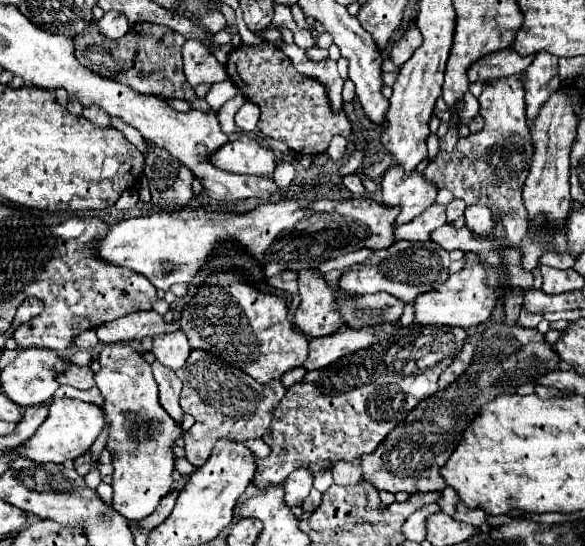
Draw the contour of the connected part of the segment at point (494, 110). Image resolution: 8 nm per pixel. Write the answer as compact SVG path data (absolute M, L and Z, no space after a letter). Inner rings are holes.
M515 74L509 78L497 78L491 80L489 84L485 84L479 102L481 102L481 116L485 118L485 128L479 134L469 134L467 138L459 138L455 150L451 152L439 152L435 156L435 160L425 168L425 178L433 184L437 184L437 188L447 188L453 192L453 196L465 200L467 204L483 204L487 206L493 214L501 216L501 222L505 226L505 240L509 244L521 244L521 240L525 238L525 230L527 230L527 212L523 206L523 198L521 198L521 188L525 182L525 176L529 172L529 164L531 164L531 156L533 156L533 144L531 144L531 132L529 132L529 124L525 118L525 86L523 86L525 74Z

